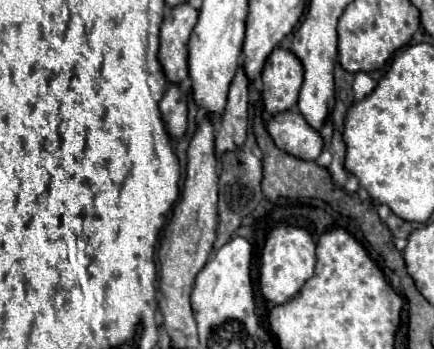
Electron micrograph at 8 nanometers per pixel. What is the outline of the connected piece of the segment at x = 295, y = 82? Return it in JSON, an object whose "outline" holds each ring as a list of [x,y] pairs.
{"outline":[[[275,47],[263,67],[261,81],[265,111],[271,115],[283,113],[297,103],[303,83],[303,65],[291,51]]]}

